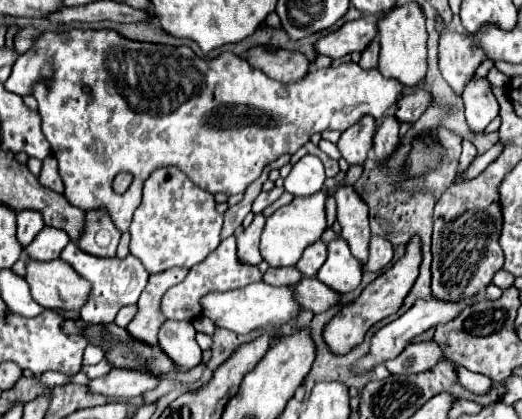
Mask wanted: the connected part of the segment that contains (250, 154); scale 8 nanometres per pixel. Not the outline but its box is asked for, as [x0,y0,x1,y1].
[33,28,405,232]

